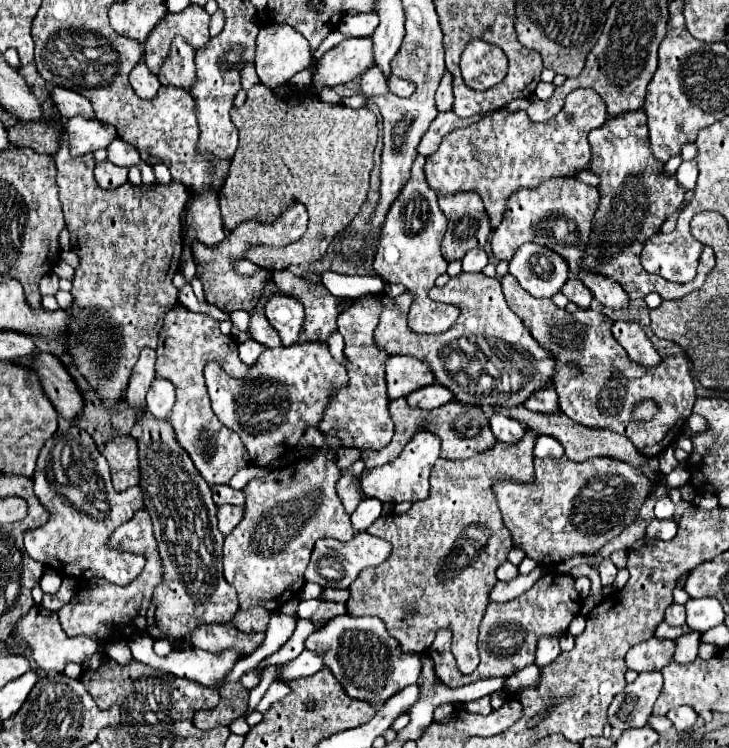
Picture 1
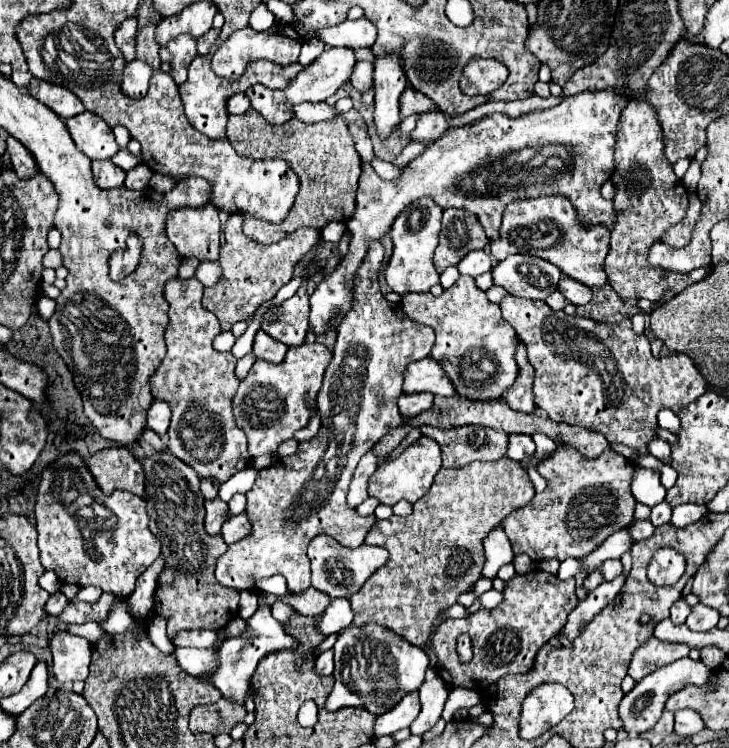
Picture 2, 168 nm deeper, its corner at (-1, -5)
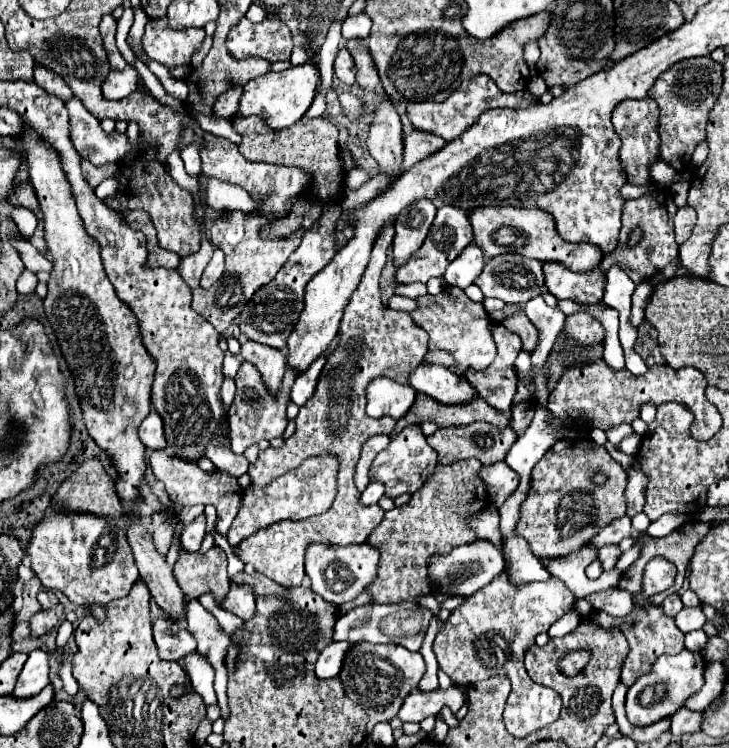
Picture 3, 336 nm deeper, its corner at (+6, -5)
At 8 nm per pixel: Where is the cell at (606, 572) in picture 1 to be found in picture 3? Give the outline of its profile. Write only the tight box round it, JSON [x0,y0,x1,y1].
[598,546,620,572]

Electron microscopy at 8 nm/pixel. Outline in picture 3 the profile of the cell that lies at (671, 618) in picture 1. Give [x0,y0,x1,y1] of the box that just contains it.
[662,594,684,616]

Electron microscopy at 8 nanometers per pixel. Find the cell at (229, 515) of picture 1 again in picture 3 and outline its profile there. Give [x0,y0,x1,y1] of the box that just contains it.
[226,456,338,546]

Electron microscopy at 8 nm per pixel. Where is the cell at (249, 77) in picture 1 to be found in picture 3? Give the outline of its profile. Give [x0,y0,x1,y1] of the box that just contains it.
[236,62,320,130]

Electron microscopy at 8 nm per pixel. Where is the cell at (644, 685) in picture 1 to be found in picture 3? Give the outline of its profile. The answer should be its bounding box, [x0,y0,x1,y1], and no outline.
[626,650,704,726]

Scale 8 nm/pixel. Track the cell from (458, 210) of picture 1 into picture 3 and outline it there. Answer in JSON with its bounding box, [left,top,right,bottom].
[396,206,472,284]

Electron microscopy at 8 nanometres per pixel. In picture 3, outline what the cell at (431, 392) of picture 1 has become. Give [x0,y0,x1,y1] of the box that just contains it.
[366,378,416,418]

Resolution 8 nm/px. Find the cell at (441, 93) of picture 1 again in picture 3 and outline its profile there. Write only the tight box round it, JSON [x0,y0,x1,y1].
[400,130,446,170]

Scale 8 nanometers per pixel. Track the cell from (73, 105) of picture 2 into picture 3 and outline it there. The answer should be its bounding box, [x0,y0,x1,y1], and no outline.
[34,66,72,102]

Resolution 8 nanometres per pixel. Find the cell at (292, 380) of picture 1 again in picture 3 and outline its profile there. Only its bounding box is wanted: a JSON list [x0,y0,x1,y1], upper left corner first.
[228,362,298,454]

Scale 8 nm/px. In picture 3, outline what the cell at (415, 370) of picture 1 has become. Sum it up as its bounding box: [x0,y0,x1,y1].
[408,364,476,404]

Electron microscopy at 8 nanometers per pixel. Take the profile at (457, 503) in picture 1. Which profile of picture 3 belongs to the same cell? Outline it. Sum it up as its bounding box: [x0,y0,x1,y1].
[366,460,490,604]

